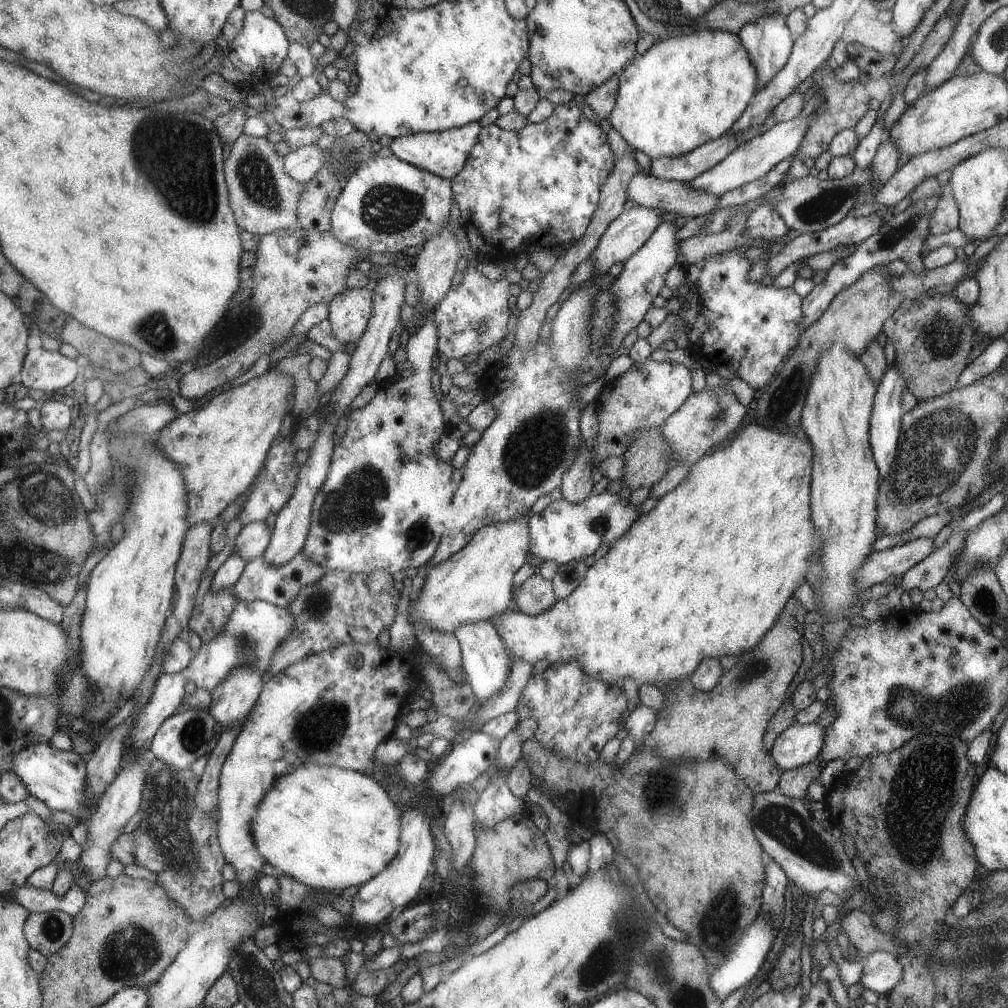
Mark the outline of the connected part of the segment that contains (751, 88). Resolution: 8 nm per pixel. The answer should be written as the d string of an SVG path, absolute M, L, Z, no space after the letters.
M705 28L656 41L644 54L633 58L620 74L619 82L610 124L634 151L644 152L651 159L676 158L731 130L758 92L759 72L739 34Z

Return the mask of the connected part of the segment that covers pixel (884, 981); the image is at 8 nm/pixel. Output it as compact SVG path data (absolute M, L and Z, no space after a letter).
M882 950L874 951L865 956L860 983L864 988L886 994L900 982L903 968L893 954Z

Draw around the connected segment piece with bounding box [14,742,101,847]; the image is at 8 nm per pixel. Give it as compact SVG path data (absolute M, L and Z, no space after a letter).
M36 744L28 746L16 756L14 771L22 777L26 788L33 796L44 802L51 810L68 812L78 820L72 829L72 837L82 846L90 840L88 820L100 808L101 800L94 800L94 794L88 790L89 761L88 758L72 751L56 749L52 744Z

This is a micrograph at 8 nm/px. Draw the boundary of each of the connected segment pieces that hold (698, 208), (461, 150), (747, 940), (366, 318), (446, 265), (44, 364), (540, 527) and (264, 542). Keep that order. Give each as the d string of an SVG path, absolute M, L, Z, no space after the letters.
M642 170L634 174L626 194L637 205L692 218L710 214L720 202L720 194L694 190L684 182L648 176Z
M479 121L470 122L460 128L451 128L431 133L414 133L407 134L403 137L393 138L390 148L396 158L418 166L430 174L436 174L442 178L455 177L456 174L467 164L468 157L471 156L471 150L476 142L479 141L479 132L482 128Z
M759 914L756 917L756 922L752 922L752 926L748 926L748 930L744 930L744 936L740 938L740 942L732 948L732 952L728 952L728 958L724 958L724 962L720 962L720 968L715 967L713 973L710 970L711 986L712 990L715 991L716 998L723 1001L728 994L732 994L734 990L740 990L742 986L746 986L753 981L762 968L762 964L766 962L780 930L780 926L774 924L772 916Z
M366 288L346 289L328 305L333 336L351 349L367 332L374 312L374 294Z
M448 222L447 226L444 226L444 230L440 234L436 234L430 240L426 241L421 253L414 258L413 270L418 276L418 290L420 290L420 296L418 296L418 304L414 306L414 312L416 312L416 321L421 320L425 314L433 314L434 310L438 308L439 304L443 302L444 297L451 290L452 281L454 276L454 270L456 270L456 262L460 260L460 254L458 254L458 246L456 246L456 238L454 234L448 230L448 226L458 226L456 223Z
M32 349L25 362L24 370L15 378L28 388L53 393L73 384L78 379L83 366L59 351Z
M607 489L600 494L590 493L590 496L580 504L572 504L564 499L551 502L540 514L534 514L529 518L532 554L543 561L556 560L558 565L575 560L584 561L588 556L594 555L594 552L600 548L600 544L612 545L623 537L635 524L635 521L639 520L641 513L638 512L638 509L639 506L634 506L630 499L619 498L618 493L611 494Z
M264 522L246 524L234 539L232 554L242 556L244 560L248 560L248 563L252 562L268 548L270 538L272 538L272 530Z

